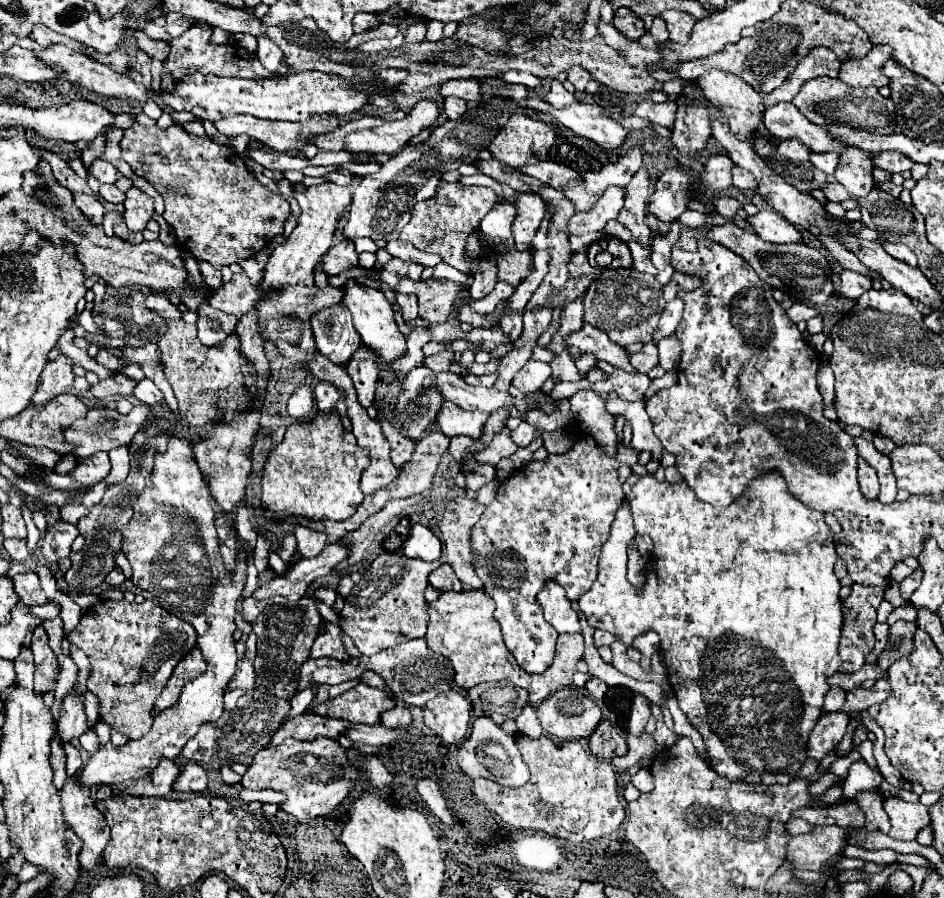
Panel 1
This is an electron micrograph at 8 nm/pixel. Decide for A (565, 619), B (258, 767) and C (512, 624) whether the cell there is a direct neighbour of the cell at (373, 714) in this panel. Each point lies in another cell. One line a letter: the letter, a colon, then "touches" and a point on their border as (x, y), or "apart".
A: apart
B: apart
C: apart

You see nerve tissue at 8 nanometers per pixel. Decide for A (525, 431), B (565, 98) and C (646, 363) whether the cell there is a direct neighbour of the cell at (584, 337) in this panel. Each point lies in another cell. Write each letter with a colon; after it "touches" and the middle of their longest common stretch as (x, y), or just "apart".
A: apart
B: apart
C: touches (631, 363)

